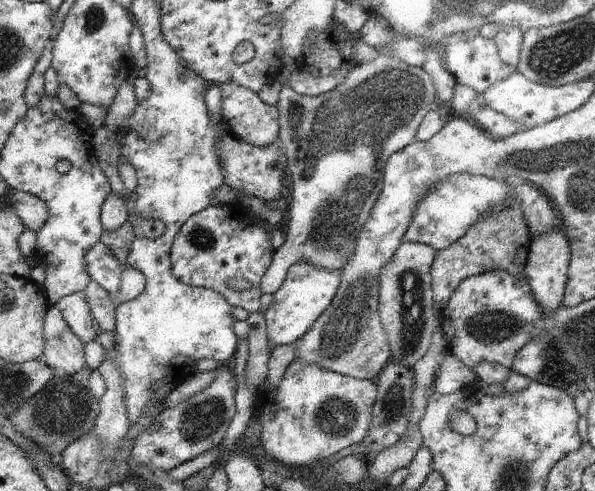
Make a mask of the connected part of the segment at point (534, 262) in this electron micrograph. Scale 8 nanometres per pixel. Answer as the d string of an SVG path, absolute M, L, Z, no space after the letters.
M562 229L531 237L523 274L532 289L533 297L538 301L538 304L541 304L547 315L554 312L563 301L567 283L567 270L571 261L571 249L572 247Z

